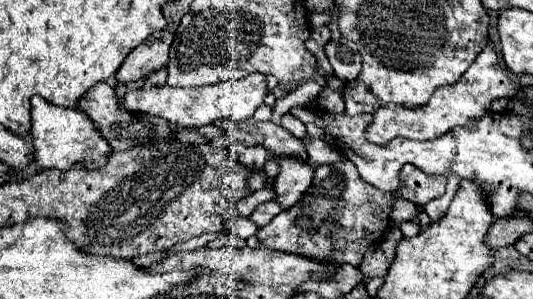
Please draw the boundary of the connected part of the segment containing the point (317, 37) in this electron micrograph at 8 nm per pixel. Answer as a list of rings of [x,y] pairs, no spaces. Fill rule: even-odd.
[[[319,27],[319,29],[313,29],[311,31],[311,37],[305,41],[305,47],[321,61],[323,57],[325,57],[325,53],[323,53],[323,47],[325,47],[325,43],[329,41],[329,37],[331,37],[331,31],[329,31],[329,27]]]

